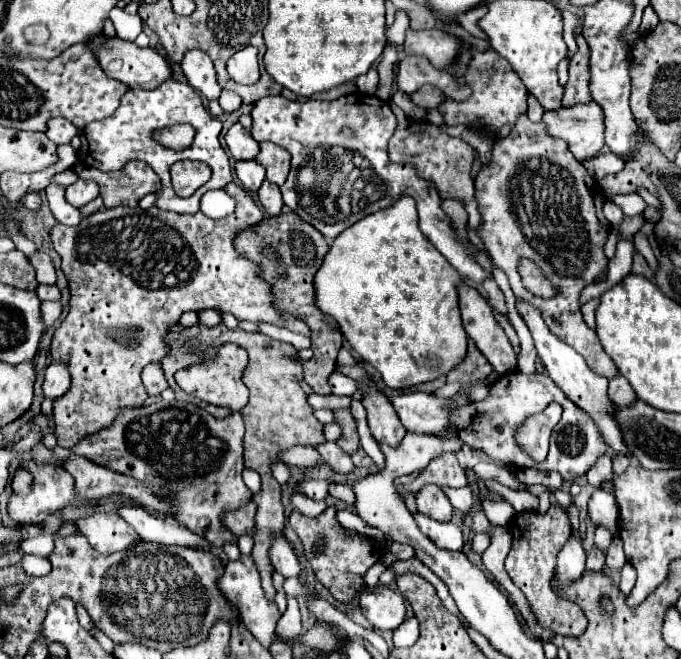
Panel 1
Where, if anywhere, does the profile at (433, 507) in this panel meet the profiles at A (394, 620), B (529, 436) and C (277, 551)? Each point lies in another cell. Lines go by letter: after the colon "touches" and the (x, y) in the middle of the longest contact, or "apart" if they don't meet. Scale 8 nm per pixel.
A: apart
B: apart
C: apart

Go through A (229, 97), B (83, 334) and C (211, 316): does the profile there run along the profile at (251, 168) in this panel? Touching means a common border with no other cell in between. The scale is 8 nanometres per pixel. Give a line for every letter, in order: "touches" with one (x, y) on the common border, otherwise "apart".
A: apart
B: touches (243, 187)
C: apart

